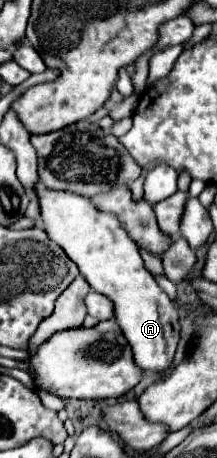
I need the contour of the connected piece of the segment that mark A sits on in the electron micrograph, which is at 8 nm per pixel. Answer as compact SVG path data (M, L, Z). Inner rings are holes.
M39 186L35 188L35 192L37 192L41 220L43 220L43 228L45 228L47 236L53 242L57 242L65 250L65 254L79 266L79 272L85 276L85 280L89 282L89 286L95 292L105 294L105 296L109 296L113 300L113 304L115 304L115 320L119 322L123 334L127 336L127 340L129 340L129 344L133 348L135 362L145 372L167 372L169 368L173 368L173 354L175 354L175 348L179 344L177 310L175 310L171 298L157 286L157 282L153 280L153 276L145 268L137 244L129 238L127 230L121 226L117 216L111 214L111 212L97 210L91 204L89 198L73 194L73 192L61 192L61 190L39 188Z

